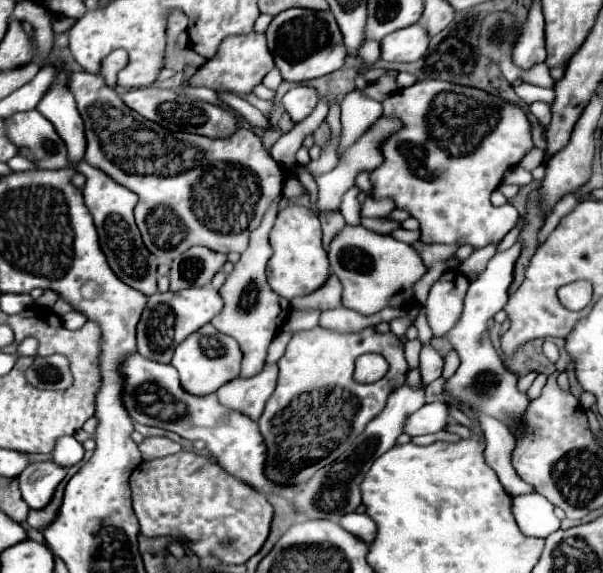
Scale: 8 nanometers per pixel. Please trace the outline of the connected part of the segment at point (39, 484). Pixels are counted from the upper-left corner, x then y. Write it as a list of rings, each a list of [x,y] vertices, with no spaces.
[[[52,461],[28,465],[18,475],[22,499],[30,509],[44,509],[52,501],[52,495],[64,477],[66,469]]]

